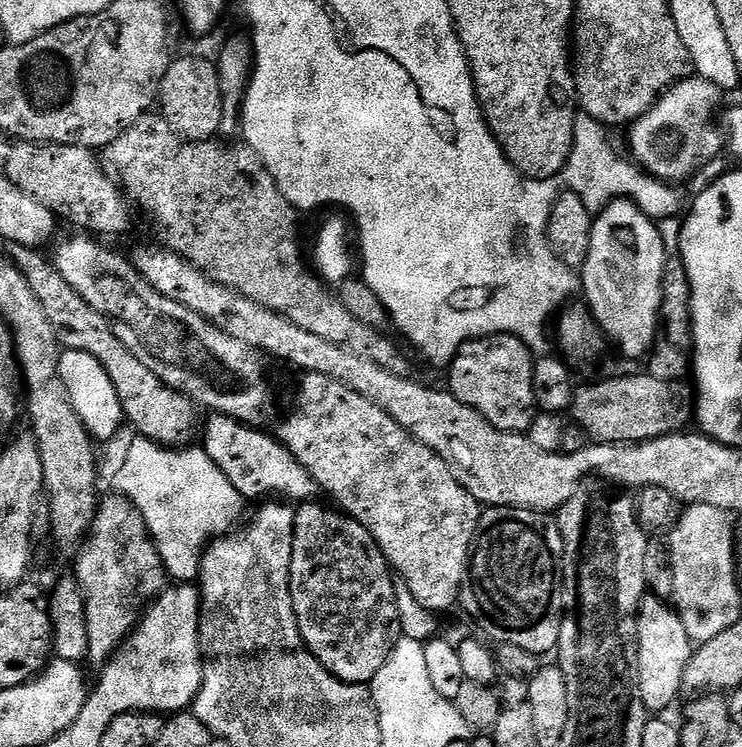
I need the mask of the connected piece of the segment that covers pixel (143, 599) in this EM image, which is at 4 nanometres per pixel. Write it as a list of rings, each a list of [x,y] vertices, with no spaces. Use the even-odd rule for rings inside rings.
[[[109,494],[99,501],[96,516],[87,537],[74,556],[74,575],[84,591],[86,602],[86,630],[88,631],[87,663],[103,666],[112,659],[117,648],[132,634],[132,629],[140,623],[142,613],[166,587],[166,571],[159,556],[151,532],[142,514],[125,495]]]

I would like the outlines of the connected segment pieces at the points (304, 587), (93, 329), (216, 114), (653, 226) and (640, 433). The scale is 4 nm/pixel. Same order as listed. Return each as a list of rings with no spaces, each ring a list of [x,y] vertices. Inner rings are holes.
[[[304,502],[296,508],[296,521],[294,522],[294,546],[292,547],[292,557],[290,558],[290,598],[294,606],[296,621],[300,627],[300,633],[304,639],[304,644],[312,652],[312,656],[324,667],[332,676],[337,676],[342,682],[370,682],[386,666],[390,654],[394,650],[397,640],[401,639],[402,621],[399,618],[398,602],[395,596],[394,573],[388,566],[388,560],[382,554],[378,542],[353,516],[346,516],[335,507],[323,508],[317,502]]]
[[[19,246],[13,247],[11,250],[13,252],[10,253],[10,256],[16,268],[26,276],[30,289],[34,290],[35,297],[42,302],[50,325],[56,331],[57,342],[61,349],[70,352],[86,352],[96,357],[104,365],[110,382],[114,382],[114,390],[118,394],[118,402],[124,411],[125,421],[129,425],[132,423],[141,437],[152,440],[156,444],[163,446],[191,445],[193,443],[192,435],[195,432],[197,435],[198,432],[198,424],[196,428],[196,411],[198,408],[192,399],[185,396],[183,392],[166,386],[166,382],[162,382],[162,378],[158,378],[158,374],[154,374],[154,370],[149,370],[139,358],[134,358],[134,354],[130,350],[126,350],[126,346],[118,338],[118,334],[114,334],[109,320],[102,314],[98,314],[98,310],[94,310],[94,306],[90,306],[90,302],[86,302],[86,298],[82,298],[82,294],[78,294],[78,290],[74,290],[74,286],[70,286],[70,282],[66,282],[66,278],[62,278],[62,274],[58,274],[55,263],[49,257],[47,260],[42,254],[43,251]]]
[[[177,55],[158,85],[158,112],[181,139],[211,141],[223,120],[217,65],[200,56]]]
[[[614,200],[612,203],[606,205],[595,219],[593,219],[592,233],[590,234],[590,250],[586,254],[586,262],[582,269],[582,296],[588,299],[588,301],[586,301],[586,307],[588,311],[592,313],[592,319],[596,321],[601,333],[603,333],[611,343],[613,340],[613,342],[620,347],[621,354],[628,360],[643,361],[648,353],[651,352],[652,343],[658,339],[660,303],[662,302],[662,274],[664,273],[664,263],[667,262],[668,258],[669,253],[665,251],[657,221],[651,220],[633,200]]]
[[[646,374],[640,376],[616,376],[613,380],[600,380],[597,384],[584,384],[572,394],[570,415],[576,424],[589,437],[589,441],[598,444],[641,444],[643,440],[653,440],[670,436],[674,432],[687,429],[694,420],[694,392],[684,382],[658,382]]]

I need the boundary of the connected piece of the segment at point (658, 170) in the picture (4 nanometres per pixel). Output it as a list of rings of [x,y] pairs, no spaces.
[[[685,78],[673,84],[627,129],[627,151],[631,159],[660,180],[681,182],[694,175],[703,164],[710,163],[719,154],[720,148],[722,152],[726,144],[721,125],[720,128],[716,125],[720,96],[722,89],[708,80]]]

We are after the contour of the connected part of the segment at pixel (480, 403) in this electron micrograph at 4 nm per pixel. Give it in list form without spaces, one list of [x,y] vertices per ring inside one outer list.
[[[485,336],[479,340],[469,340],[463,344],[452,359],[448,372],[447,391],[466,406],[470,406],[486,422],[490,422],[498,430],[503,432],[527,433],[532,425],[533,418],[538,415],[538,409],[534,398],[534,386],[532,385],[532,367],[534,357],[528,347],[516,336]]]

